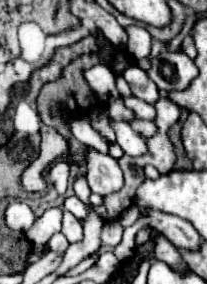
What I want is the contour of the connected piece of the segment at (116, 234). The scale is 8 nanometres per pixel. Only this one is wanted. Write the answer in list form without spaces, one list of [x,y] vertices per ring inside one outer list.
[[[117,220],[106,222],[101,233],[101,246],[116,247],[122,240],[123,230]]]

